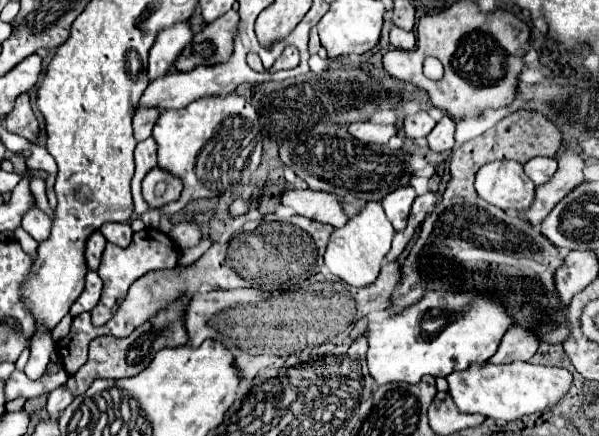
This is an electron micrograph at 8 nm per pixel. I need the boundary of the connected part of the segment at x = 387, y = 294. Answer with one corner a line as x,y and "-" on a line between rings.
385,262
377,282
369,288
353,288
337,278
315,276
283,294
269,294
255,288
195,294
187,304
185,328
193,346
199,346
207,338
223,342
235,354
243,378
253,380
257,372
275,366
281,356
321,346
337,336
347,336
353,324
371,310
387,310
391,306
391,294
401,282
401,268
401,262

